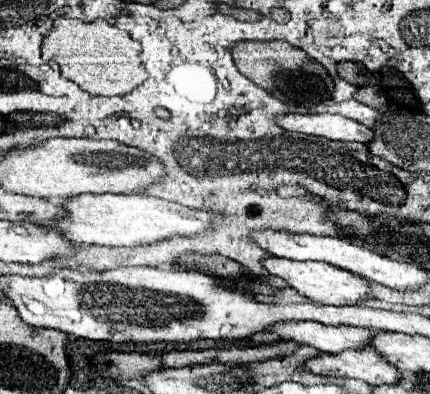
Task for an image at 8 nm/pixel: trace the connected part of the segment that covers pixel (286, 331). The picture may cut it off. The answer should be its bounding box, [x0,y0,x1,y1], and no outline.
[269,322,377,352]

